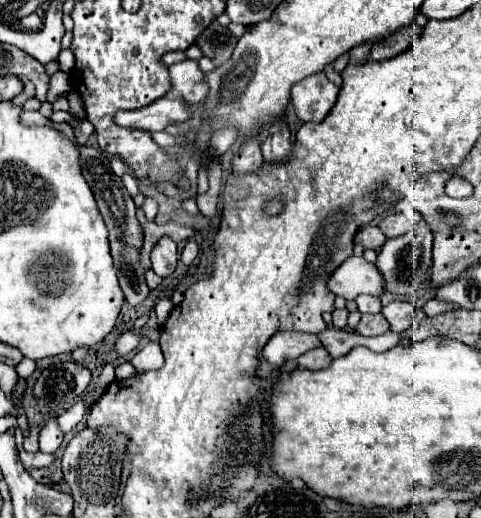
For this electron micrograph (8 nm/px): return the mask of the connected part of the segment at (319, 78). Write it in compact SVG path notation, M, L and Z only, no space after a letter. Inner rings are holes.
M316 73L292 87L292 105L296 109L296 115L302 123L312 121L320 123L330 113L330 109L336 103L338 87L328 81L326 73Z

